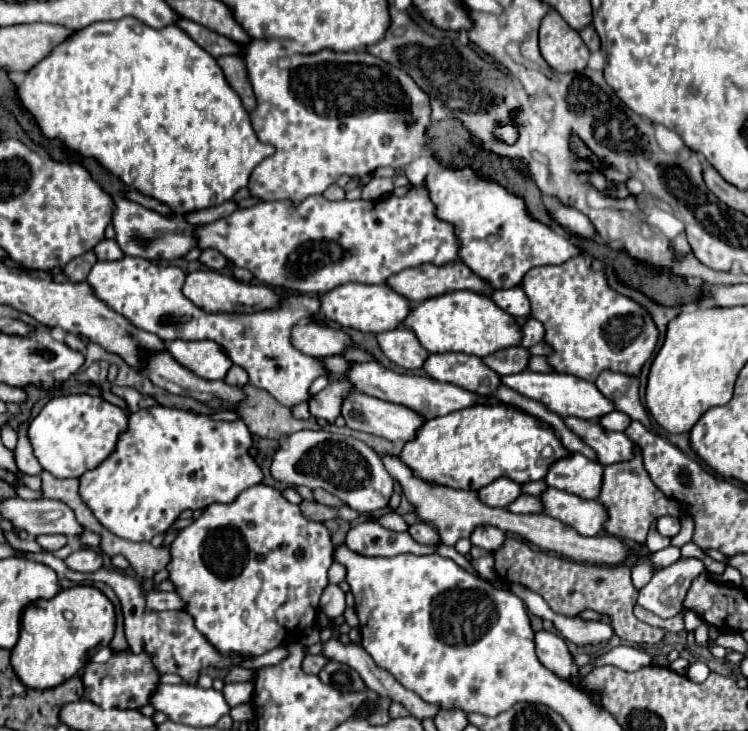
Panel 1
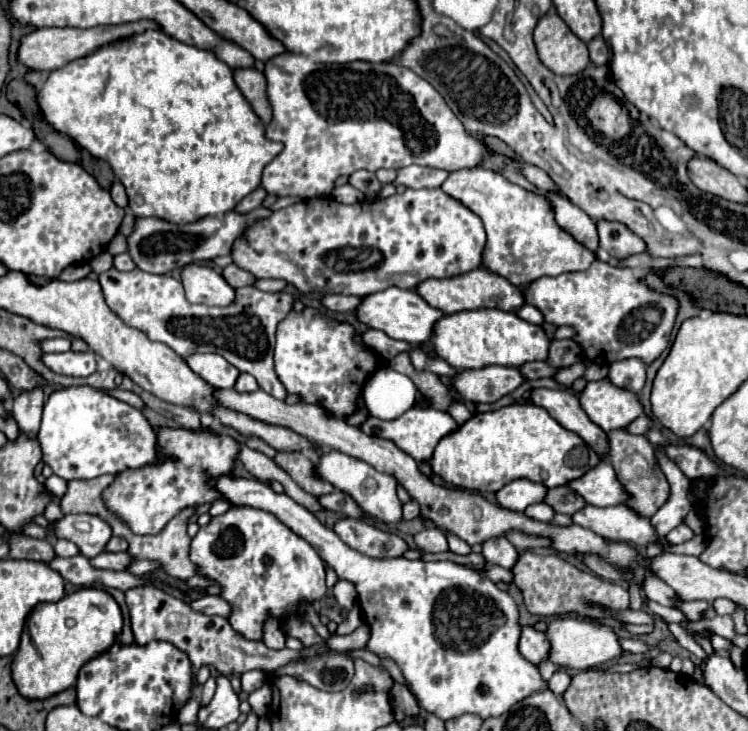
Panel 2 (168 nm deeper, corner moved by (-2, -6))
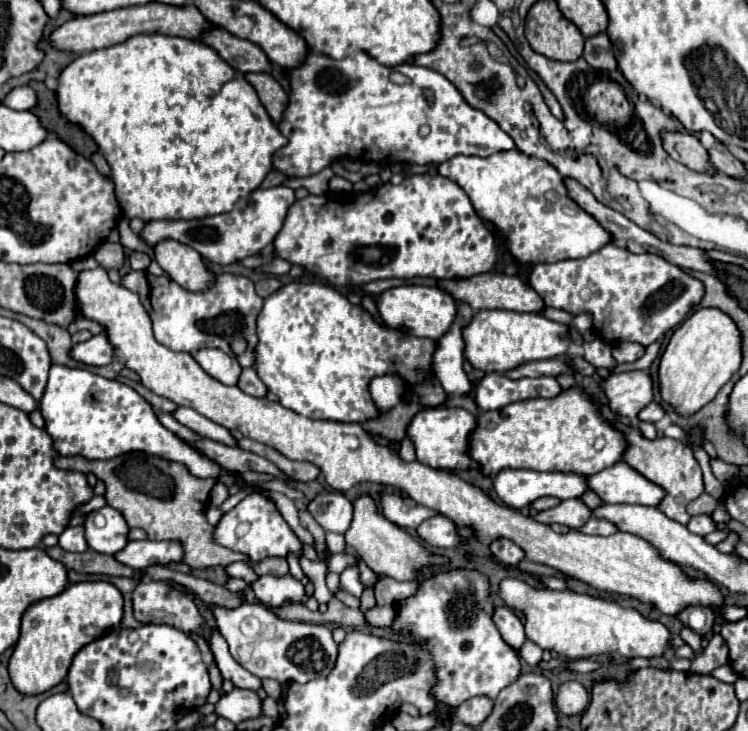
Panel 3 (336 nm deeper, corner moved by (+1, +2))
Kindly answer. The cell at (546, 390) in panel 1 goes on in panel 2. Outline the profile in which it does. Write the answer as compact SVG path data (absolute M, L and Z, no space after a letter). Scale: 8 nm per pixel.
M607 380L587 382L587 386L579 392L579 404L605 432L625 428L643 412L635 394L619 390Z

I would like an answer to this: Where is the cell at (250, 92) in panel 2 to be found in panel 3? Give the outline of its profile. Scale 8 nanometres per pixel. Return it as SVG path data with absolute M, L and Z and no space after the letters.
M264 72L246 74L246 80L256 88L260 102L268 110L270 118L278 124L282 120L286 106L288 106L288 94L286 94L284 86L276 78L272 78L270 74L264 74Z

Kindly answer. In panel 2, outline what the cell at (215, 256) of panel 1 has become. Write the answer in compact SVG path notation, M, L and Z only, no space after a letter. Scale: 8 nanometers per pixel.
M229 264L229 266L225 266L223 268L223 278L233 286L233 288L241 288L241 286L249 286L249 284L253 284L255 282L255 278L249 274L249 272L245 272L245 270L241 270L239 266L235 266L235 264Z

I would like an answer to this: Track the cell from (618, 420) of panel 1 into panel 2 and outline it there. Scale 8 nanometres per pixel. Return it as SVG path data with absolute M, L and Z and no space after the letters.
M641 414L637 420L633 420L625 430L629 432L629 434L645 434L647 430L649 430L649 426L651 426L651 420L645 416L645 414Z

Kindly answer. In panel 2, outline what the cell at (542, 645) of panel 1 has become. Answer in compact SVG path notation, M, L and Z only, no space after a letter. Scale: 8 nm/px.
M523 626L523 634L521 634L521 640L519 640L519 650L529 662L541 664L541 662L549 660L551 644L549 644L545 632Z

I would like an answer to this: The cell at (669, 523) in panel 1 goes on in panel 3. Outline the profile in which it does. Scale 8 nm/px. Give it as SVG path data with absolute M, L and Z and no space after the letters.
M692 516L688 522L688 530L698 536L706 536L716 530L716 522L710 516Z

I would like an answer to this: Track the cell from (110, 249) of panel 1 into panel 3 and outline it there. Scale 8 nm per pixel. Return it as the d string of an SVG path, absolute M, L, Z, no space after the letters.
M134 252L128 260L130 260L132 270L146 270L150 266L150 256L142 254L142 252Z

